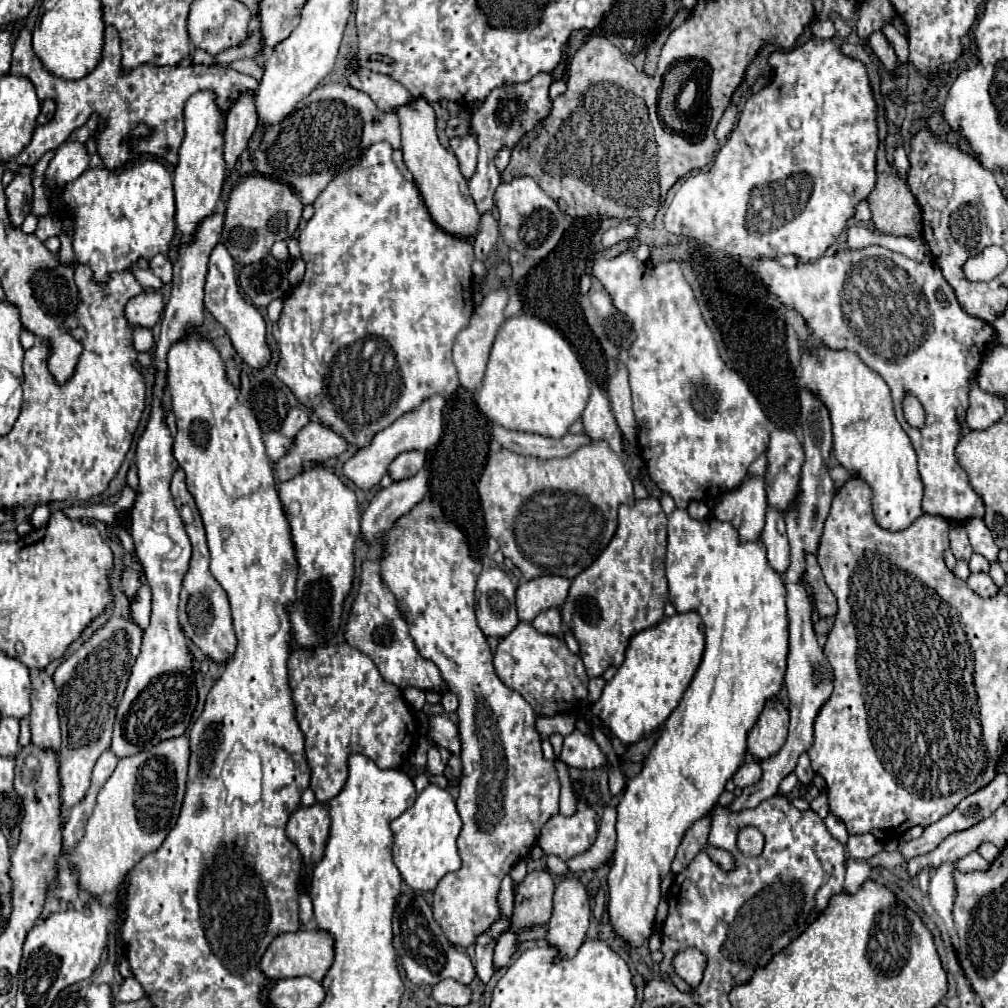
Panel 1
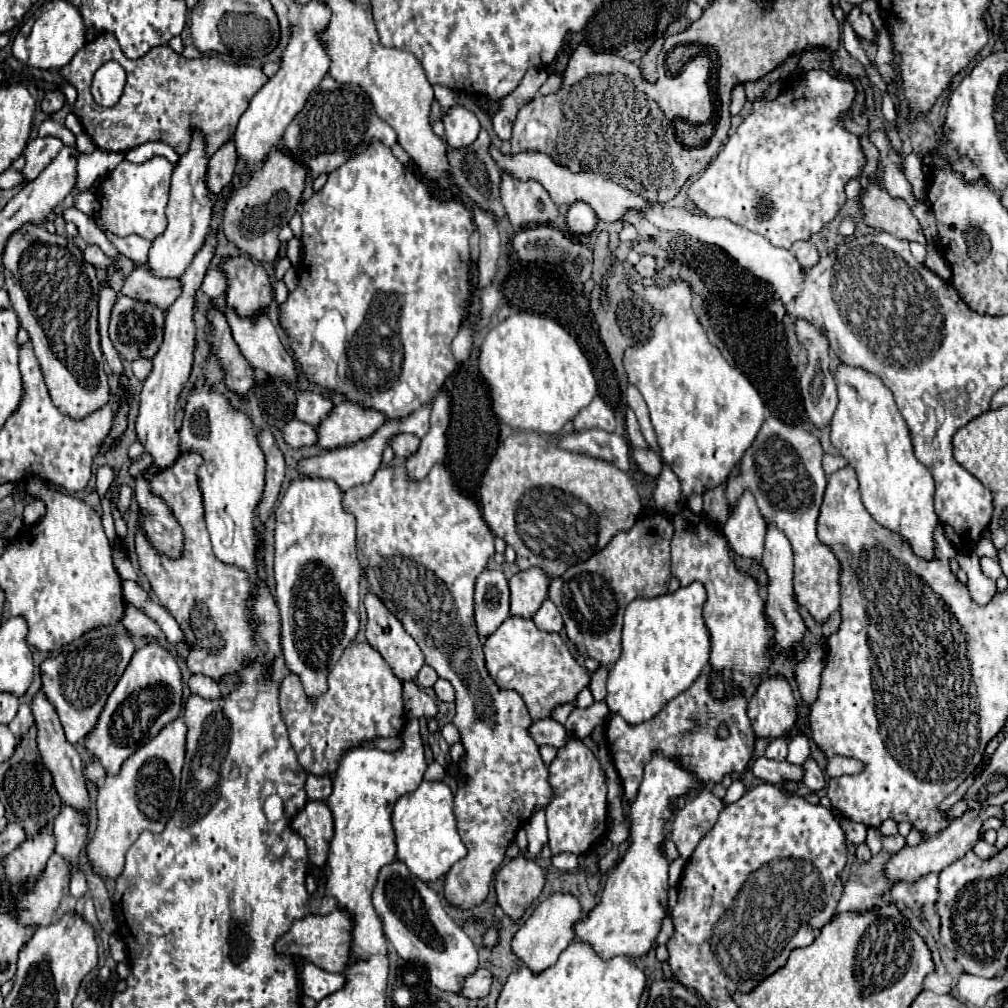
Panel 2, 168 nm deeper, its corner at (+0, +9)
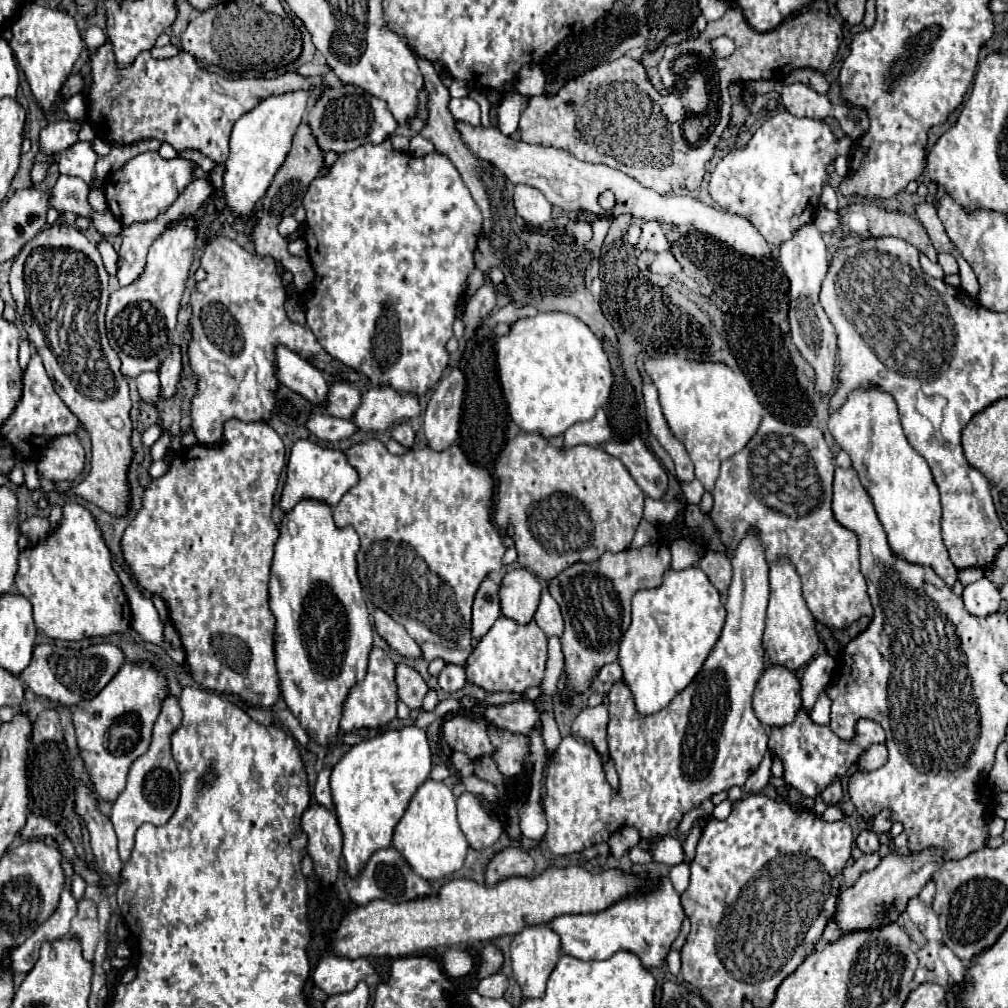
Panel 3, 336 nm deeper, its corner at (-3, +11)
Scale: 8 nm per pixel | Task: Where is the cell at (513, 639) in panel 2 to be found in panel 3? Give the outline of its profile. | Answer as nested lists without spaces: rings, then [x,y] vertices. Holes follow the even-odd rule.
[[[499,617],[485,637],[475,645],[467,659],[467,681],[483,687],[485,691],[507,691],[507,693],[523,693],[529,687],[539,687],[543,681],[547,659],[547,635],[537,627],[535,621],[519,625],[507,617]]]

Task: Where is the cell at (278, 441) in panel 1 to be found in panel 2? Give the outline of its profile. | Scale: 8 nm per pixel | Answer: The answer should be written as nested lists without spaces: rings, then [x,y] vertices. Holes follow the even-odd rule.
[[[294,419],[282,429],[282,437],[290,447],[298,449],[298,447],[304,447],[304,445],[314,445],[316,443],[316,429],[308,423],[302,423],[302,421]]]

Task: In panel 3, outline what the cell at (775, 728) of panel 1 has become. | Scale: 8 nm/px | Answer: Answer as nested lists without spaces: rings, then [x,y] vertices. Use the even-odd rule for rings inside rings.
[[[771,665],[757,681],[753,709],[765,727],[789,725],[801,707],[801,683],[793,671]]]

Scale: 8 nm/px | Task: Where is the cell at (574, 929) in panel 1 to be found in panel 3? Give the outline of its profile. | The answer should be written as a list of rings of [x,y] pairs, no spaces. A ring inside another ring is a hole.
[[[533,925],[523,929],[521,933],[517,933],[511,941],[511,967],[513,967],[513,975],[521,987],[521,993],[525,999],[535,999],[545,995],[545,983],[553,971],[553,967],[557,965],[561,953],[561,941],[559,935],[555,931],[551,931],[547,925]]]

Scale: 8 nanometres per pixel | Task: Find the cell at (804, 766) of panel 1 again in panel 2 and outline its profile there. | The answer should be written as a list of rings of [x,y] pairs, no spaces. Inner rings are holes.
[[[812,757],[806,759],[806,763],[802,765],[802,769],[804,769],[804,779],[802,779],[802,783],[804,783],[810,791],[820,791],[820,789],[826,785],[826,775],[824,775],[824,771],[816,765],[816,761],[814,761]]]

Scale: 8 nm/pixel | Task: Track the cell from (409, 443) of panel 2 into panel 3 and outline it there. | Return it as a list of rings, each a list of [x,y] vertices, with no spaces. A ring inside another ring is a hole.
[[[399,423],[399,425],[395,425],[393,429],[391,429],[391,435],[393,435],[393,439],[395,441],[399,441],[401,445],[405,445],[405,447],[411,447],[413,445],[413,439],[415,439],[415,431],[411,429],[411,425],[409,423]]]

